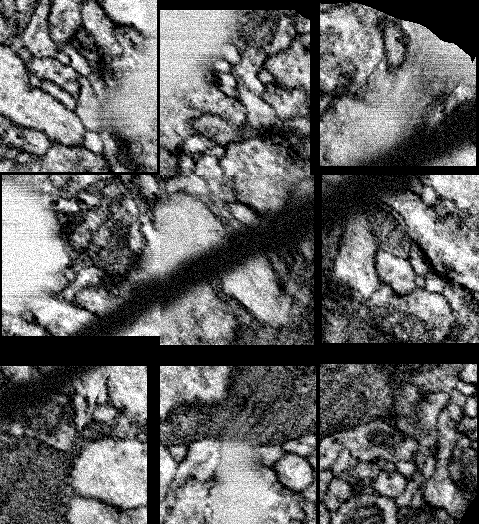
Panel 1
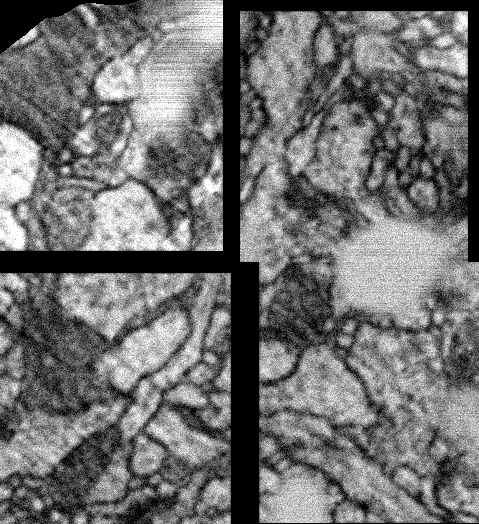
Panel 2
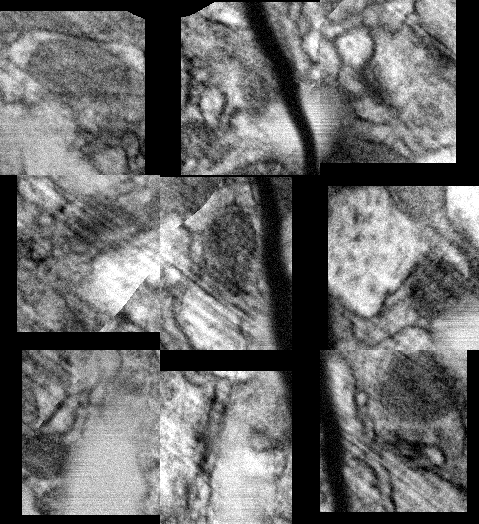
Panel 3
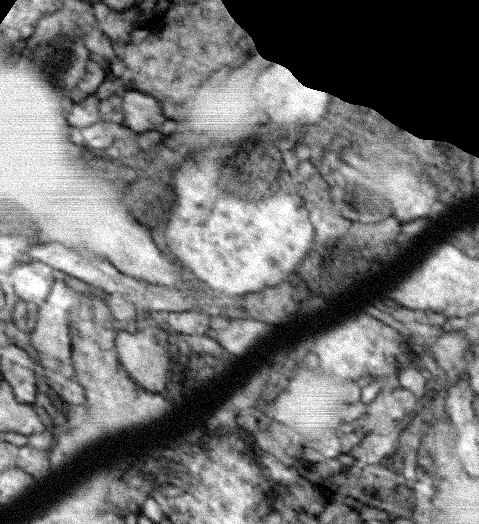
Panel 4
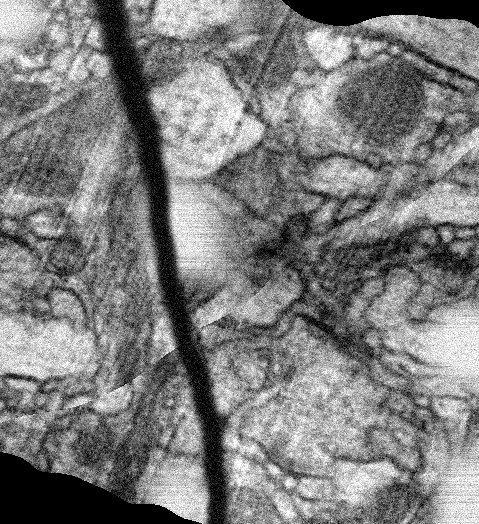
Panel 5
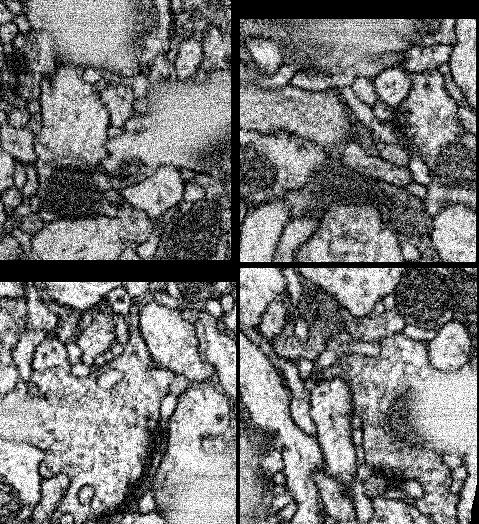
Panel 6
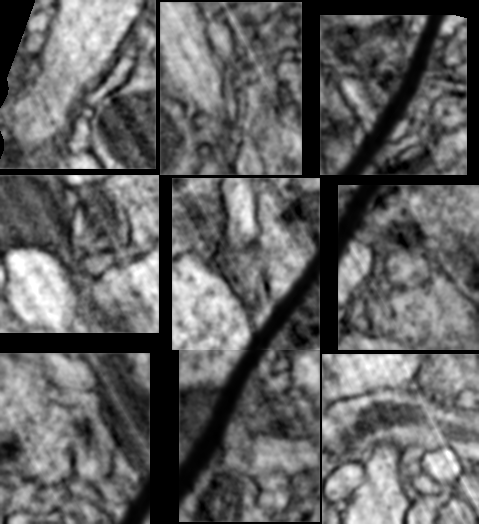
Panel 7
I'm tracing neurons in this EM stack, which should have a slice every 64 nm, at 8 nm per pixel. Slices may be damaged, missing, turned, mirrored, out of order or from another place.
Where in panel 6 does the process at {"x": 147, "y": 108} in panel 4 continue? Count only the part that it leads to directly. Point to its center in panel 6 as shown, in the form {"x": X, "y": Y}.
{"x": 393, "y": 85}

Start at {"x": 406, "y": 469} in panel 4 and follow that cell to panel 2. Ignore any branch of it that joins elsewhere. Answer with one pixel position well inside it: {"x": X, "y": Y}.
{"x": 453, "y": 116}

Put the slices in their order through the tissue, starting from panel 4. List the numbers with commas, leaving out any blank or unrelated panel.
4, 2, 7, 1, 5, 3, 6

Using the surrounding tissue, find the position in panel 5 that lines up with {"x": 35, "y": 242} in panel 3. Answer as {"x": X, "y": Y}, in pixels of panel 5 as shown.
{"x": 151, "y": 417}

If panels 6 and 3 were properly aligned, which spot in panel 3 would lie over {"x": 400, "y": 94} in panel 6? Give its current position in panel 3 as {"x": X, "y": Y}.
{"x": 365, "y": 51}

